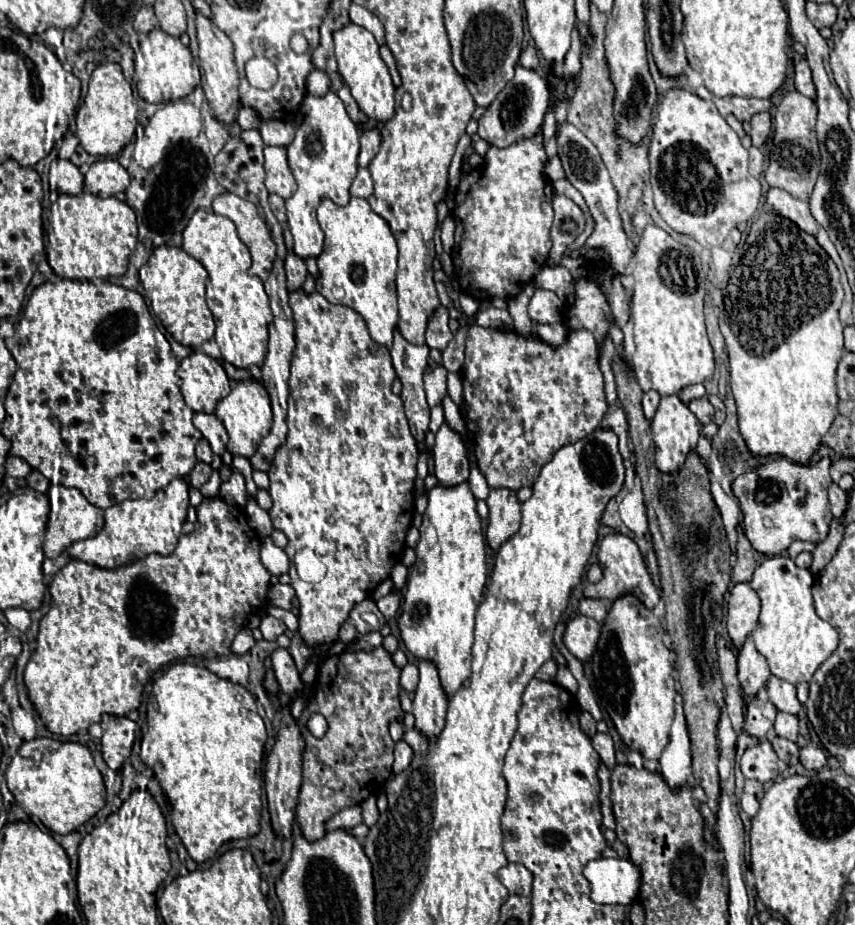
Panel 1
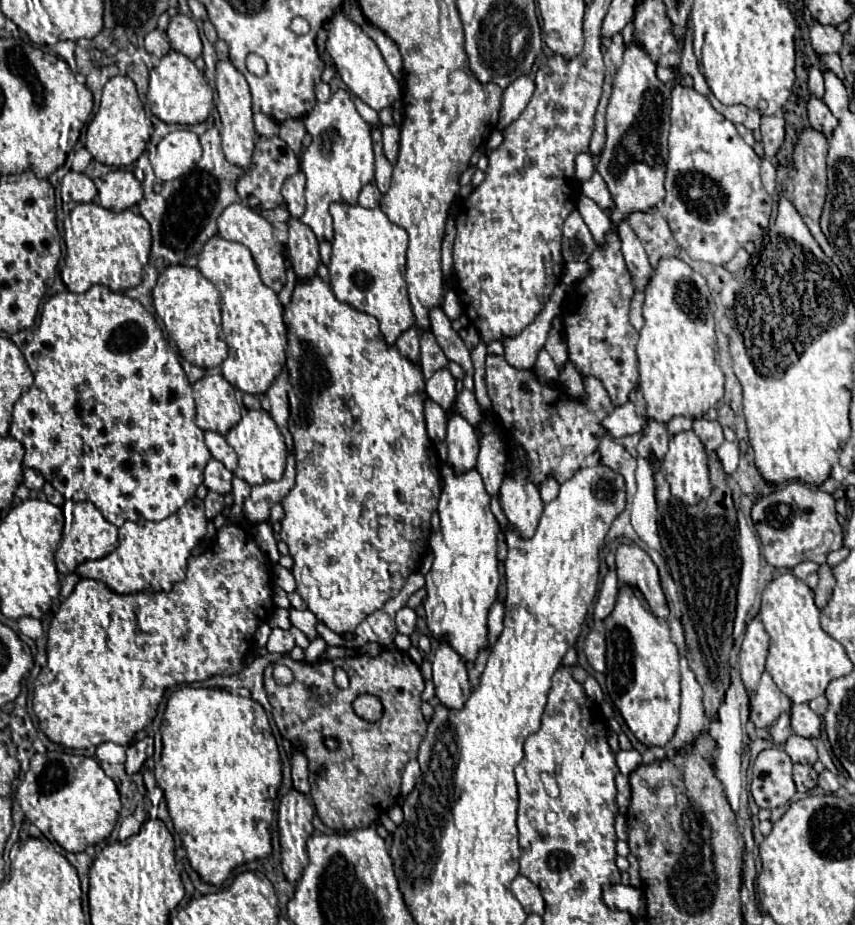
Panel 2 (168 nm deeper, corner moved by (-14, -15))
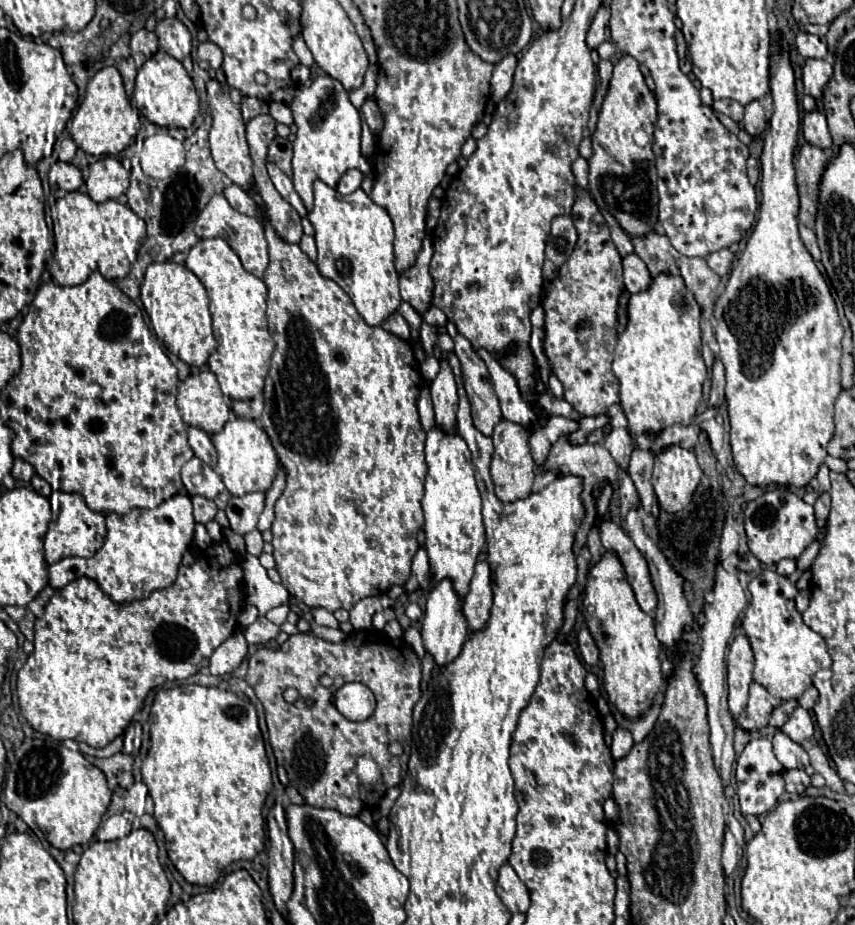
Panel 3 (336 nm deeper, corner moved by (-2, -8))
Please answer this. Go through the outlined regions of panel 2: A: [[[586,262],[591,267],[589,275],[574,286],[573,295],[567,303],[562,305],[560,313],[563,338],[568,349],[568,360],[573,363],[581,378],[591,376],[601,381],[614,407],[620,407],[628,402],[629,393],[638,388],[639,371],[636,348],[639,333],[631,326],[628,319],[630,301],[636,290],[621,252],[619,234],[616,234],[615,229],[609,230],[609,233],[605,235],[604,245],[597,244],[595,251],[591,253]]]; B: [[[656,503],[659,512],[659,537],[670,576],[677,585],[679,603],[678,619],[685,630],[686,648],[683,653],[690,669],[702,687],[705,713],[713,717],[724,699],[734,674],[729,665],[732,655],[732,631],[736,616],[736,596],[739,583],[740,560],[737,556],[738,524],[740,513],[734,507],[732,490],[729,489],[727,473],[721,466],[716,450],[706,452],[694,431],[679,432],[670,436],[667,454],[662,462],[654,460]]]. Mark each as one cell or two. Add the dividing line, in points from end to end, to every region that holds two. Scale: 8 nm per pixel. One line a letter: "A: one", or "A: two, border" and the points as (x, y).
A: one
B: two, border (708, 452), (711, 492), (692, 504), (670, 492), (660, 462)

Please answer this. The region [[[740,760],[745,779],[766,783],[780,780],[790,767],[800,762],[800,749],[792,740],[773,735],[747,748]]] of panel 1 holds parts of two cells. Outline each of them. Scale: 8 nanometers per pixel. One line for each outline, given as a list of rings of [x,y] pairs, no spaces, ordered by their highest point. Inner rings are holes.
[[[773,735],[771,736],[771,744],[779,759],[788,764],[789,768],[800,762],[800,749],[792,740]]]
[[[771,738],[747,748],[740,760],[741,772],[745,779],[753,779],[760,783],[780,780],[789,770],[788,764],[780,760],[773,750]]]

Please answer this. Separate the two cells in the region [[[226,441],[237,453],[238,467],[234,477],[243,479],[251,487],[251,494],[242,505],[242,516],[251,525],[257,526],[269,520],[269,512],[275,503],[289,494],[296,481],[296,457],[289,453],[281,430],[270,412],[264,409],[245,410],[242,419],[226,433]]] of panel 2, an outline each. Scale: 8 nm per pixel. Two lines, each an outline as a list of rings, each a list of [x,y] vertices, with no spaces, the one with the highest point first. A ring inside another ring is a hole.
[[[264,409],[243,411],[239,423],[226,433],[226,441],[237,453],[238,467],[234,471],[234,477],[243,479],[250,487],[283,478],[289,452],[281,430],[277,427],[270,412]]]
[[[289,453],[282,479],[279,479],[279,481],[267,481],[267,483],[251,487],[251,494],[242,505],[244,520],[247,520],[253,526],[269,520],[271,508],[275,503],[281,503],[281,500],[289,494],[289,491],[295,485],[295,462],[296,457],[294,457],[293,453]]]

